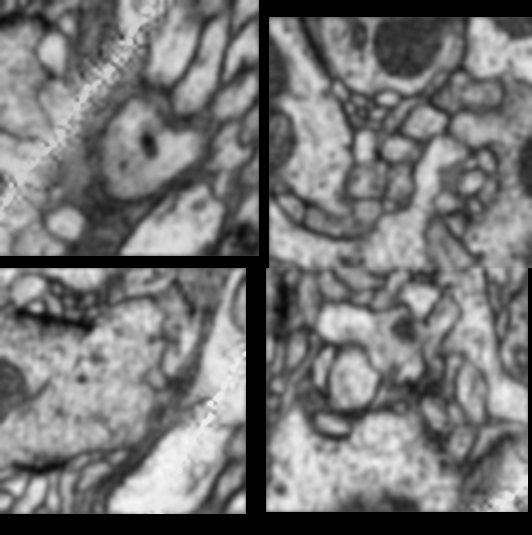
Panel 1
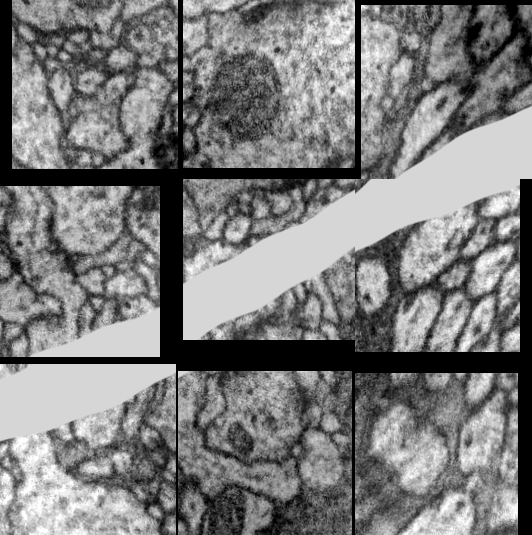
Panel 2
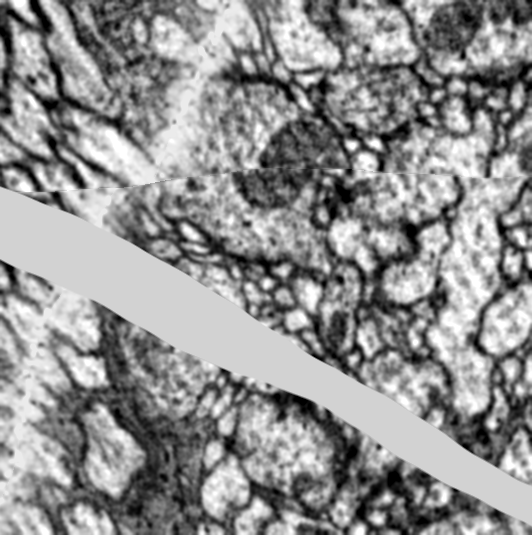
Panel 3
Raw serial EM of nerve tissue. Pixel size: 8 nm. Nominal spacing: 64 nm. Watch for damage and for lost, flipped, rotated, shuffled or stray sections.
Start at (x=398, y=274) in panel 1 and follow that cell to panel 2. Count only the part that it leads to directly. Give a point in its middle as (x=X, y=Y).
(x=93, y=280)

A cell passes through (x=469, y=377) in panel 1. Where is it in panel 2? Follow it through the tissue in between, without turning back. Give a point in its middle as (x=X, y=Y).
(x=194, y=505)

